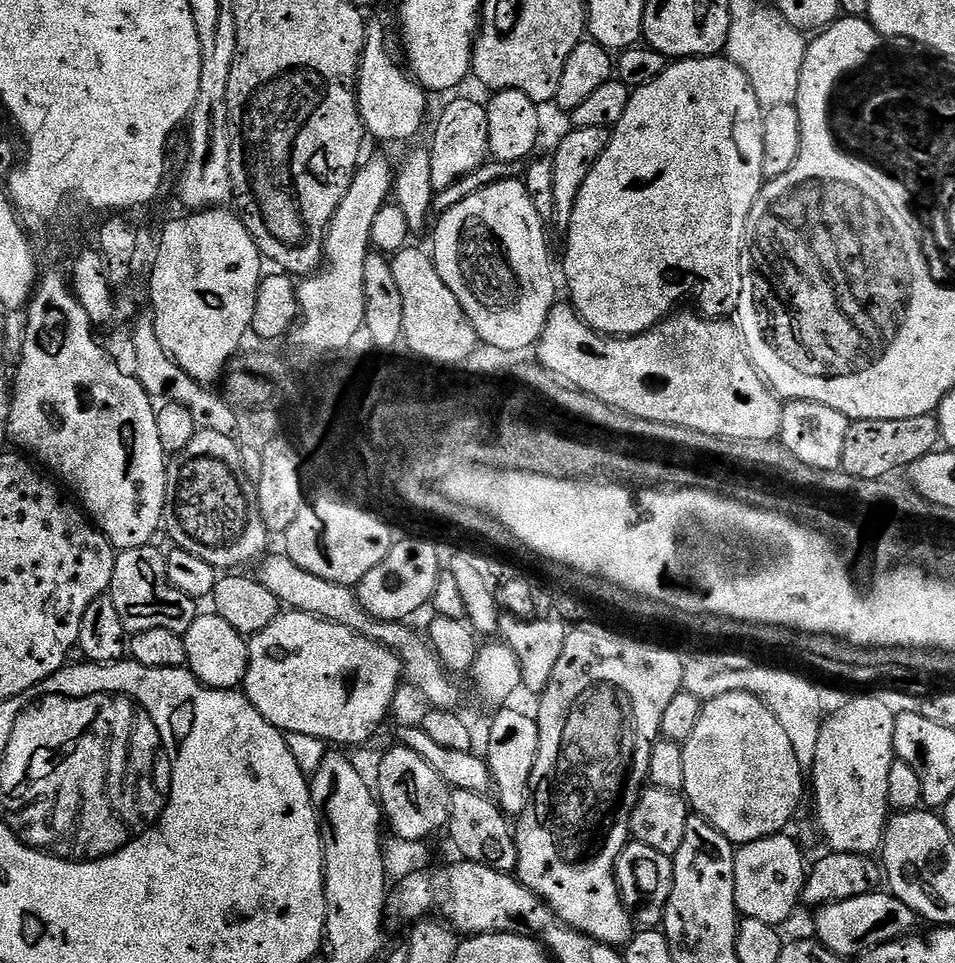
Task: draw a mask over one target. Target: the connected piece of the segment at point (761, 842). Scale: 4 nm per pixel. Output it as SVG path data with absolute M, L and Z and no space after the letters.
M777 834L758 838L754 842L743 845L736 853L736 869L734 870L734 898L736 909L741 917L758 922L766 922L773 926L781 926L796 912L796 907L801 907L804 895L804 881L806 879L806 864L800 848L788 837L788 834Z

